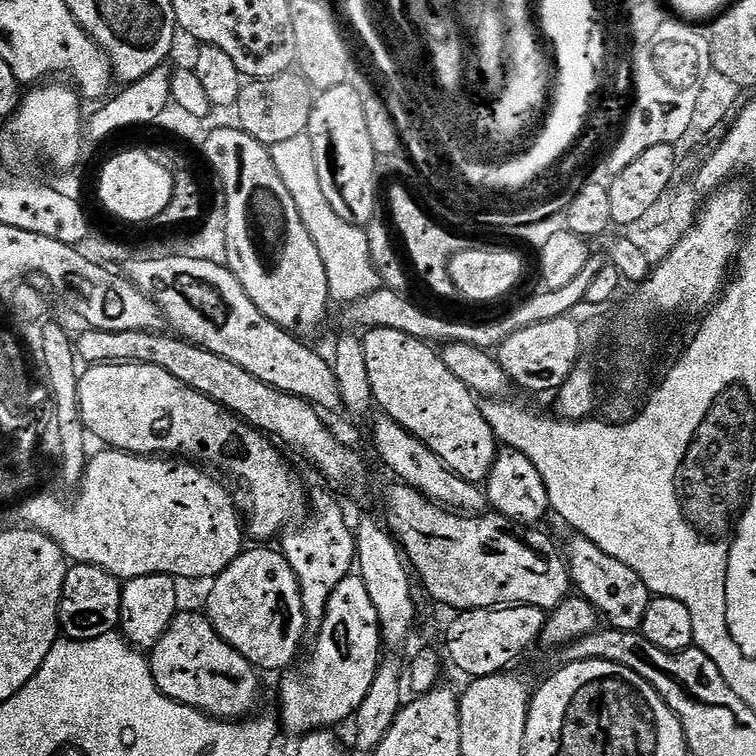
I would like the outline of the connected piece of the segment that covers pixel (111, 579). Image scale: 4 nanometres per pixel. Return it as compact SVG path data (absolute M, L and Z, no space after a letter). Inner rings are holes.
M73 563L64 583L64 597L60 603L60 627L69 640L93 640L111 636L121 627L120 611L124 593L122 584L105 568L93 564Z

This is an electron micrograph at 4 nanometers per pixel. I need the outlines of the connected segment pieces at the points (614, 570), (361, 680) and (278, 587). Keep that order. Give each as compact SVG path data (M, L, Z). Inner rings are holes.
M581 536L574 537L570 548L566 550L566 563L572 576L573 585L583 599L597 608L597 611L608 618L607 623L622 631L639 631L643 627L646 610L652 601L649 586L645 584L637 571L627 566L626 563L612 558L601 550L596 543L590 542Z
M353 574L338 582L318 628L320 641L316 648L324 660L310 661L300 677L290 677L280 688L279 719L283 727L285 724L290 731L299 734L332 730L343 720L351 721L370 693L382 663L380 615L370 598L370 590L366 590L363 576Z
M272 546L249 547L240 553L240 557L220 576L211 581L212 593L208 596L206 615L216 627L216 633L238 654L242 654L258 670L265 673L276 672L279 668L288 668L292 659L300 652L300 643L304 640L304 627L310 624L304 610L304 598L300 592L300 580L284 557L283 551L276 552Z

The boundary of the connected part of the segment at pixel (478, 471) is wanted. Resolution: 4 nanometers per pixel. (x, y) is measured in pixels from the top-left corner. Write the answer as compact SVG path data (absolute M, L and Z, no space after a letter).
M369 328L363 333L364 349L366 350L366 370L370 370L370 382L372 383L372 398L377 405L382 407L383 415L389 416L394 422L398 422L410 434L414 434L454 474L466 478L466 482L483 485L487 481L492 467L496 464L498 455L498 441L496 431L492 429L492 421L479 408L477 397L446 366L443 355L436 352L431 343L414 338L402 330L390 330L389 328Z

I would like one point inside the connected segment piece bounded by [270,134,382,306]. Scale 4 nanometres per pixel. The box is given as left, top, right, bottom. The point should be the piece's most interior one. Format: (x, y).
(351, 273)

